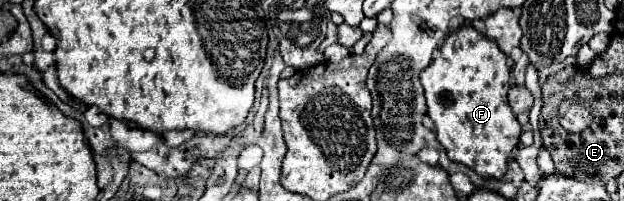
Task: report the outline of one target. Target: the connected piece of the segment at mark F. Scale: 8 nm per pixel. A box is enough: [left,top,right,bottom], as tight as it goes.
[421,25,521,179]

